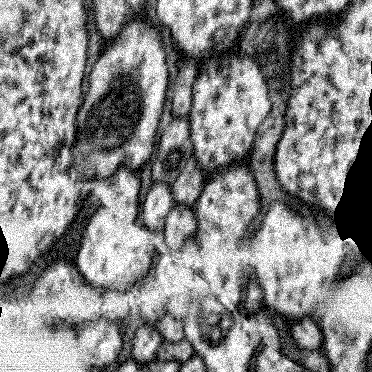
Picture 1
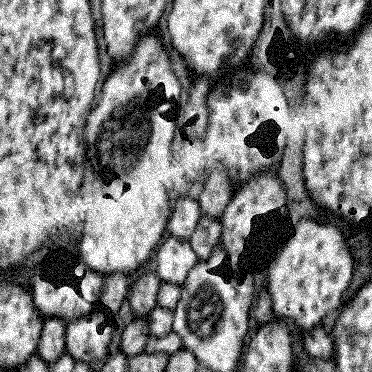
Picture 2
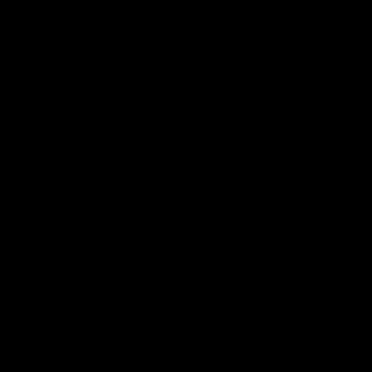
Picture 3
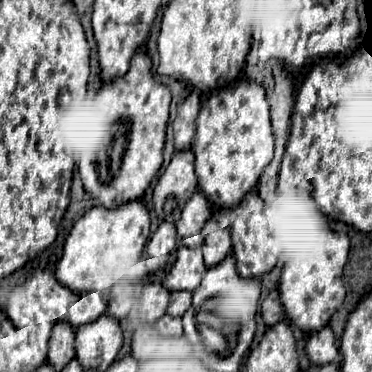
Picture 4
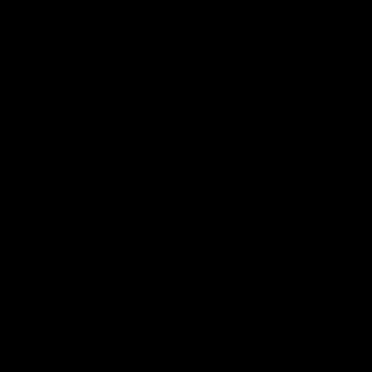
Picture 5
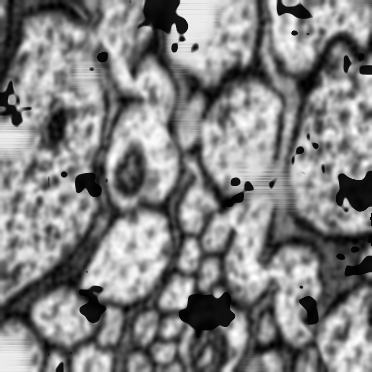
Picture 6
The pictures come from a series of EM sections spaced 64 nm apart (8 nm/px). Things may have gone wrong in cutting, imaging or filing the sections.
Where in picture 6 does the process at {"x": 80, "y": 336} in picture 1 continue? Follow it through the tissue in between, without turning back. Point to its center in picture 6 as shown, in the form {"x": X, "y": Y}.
{"x": 91, "y": 367}

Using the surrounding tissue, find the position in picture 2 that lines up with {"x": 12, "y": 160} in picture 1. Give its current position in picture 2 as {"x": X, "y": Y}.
{"x": 0, "y": 152}

